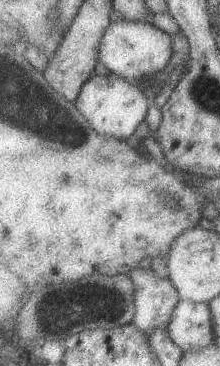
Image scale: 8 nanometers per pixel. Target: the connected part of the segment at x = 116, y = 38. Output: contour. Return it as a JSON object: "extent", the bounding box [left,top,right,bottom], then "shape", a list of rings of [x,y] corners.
{"extent":[100,19,173,82],"shape":[[[125,19],[115,21],[103,37],[100,61],[106,65],[109,72],[125,77],[131,82],[143,82],[163,72],[163,69],[171,63],[173,59],[172,36],[153,23]]]}

